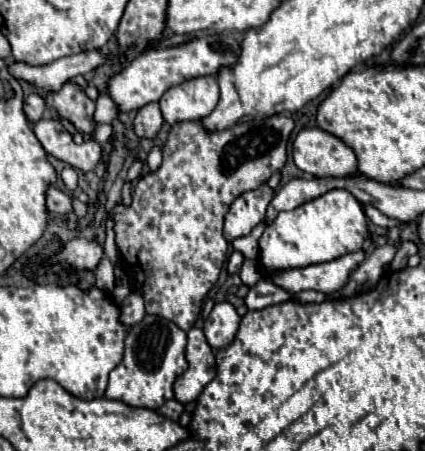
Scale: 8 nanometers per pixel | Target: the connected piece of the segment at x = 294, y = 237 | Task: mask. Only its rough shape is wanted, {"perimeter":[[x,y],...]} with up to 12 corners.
{"perimeter":[[330,190],[280,212],[258,272],[330,262],[368,236],[362,204]]}

